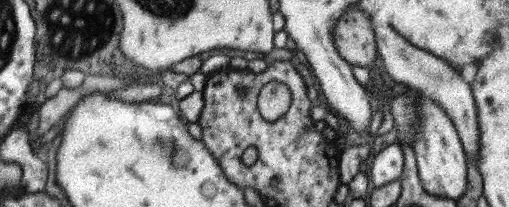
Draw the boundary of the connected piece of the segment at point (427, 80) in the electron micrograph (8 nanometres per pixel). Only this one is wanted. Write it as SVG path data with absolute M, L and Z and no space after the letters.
M371 19L371 25L374 27L377 49L388 75L396 83L405 83L410 89L435 99L435 102L439 103L452 119L452 125L458 131L467 157L472 157L477 163L480 130L478 130L478 114L471 85L445 59L414 47L387 22Z

